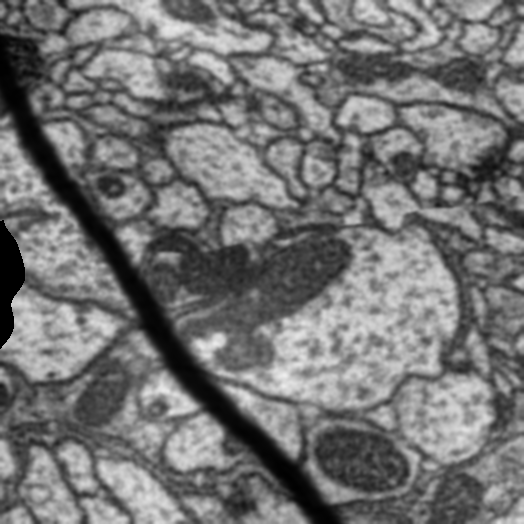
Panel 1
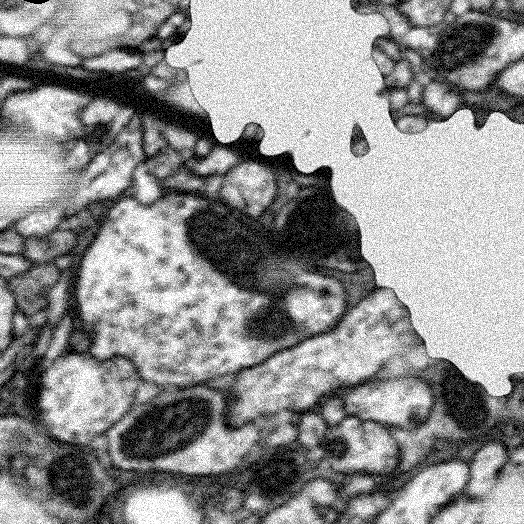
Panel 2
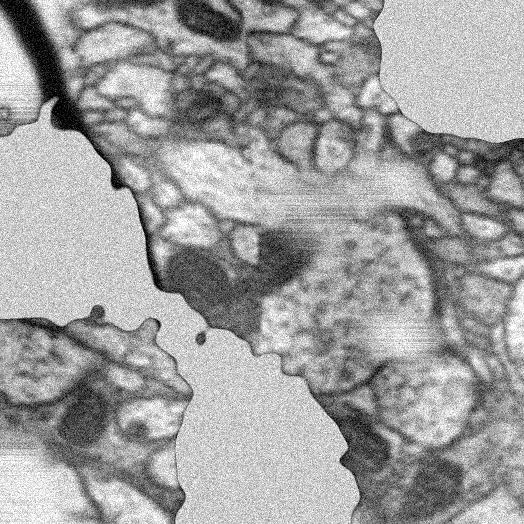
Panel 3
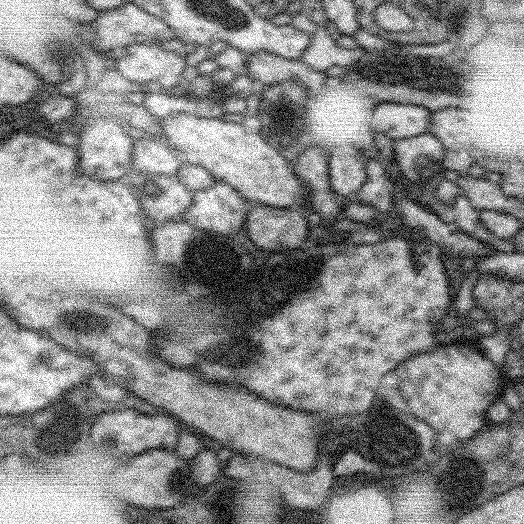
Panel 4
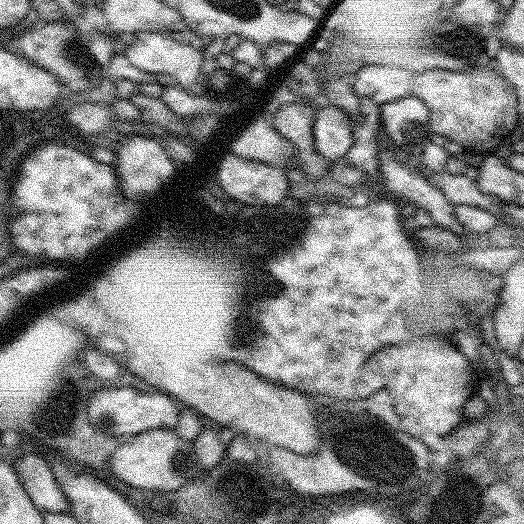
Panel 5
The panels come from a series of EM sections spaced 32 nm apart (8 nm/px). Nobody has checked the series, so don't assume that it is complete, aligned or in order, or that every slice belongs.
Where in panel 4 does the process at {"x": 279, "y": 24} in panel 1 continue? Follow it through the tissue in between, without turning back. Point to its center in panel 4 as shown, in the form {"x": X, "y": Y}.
{"x": 324, "y": 53}

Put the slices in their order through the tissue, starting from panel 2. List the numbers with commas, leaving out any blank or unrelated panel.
2, 1, 3, 5, 4

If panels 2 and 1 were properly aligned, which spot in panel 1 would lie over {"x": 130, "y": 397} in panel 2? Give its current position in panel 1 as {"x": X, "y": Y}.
{"x": 400, "y": 420}

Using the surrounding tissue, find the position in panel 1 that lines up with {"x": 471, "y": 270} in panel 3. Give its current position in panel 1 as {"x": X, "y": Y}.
{"x": 495, "y": 284}

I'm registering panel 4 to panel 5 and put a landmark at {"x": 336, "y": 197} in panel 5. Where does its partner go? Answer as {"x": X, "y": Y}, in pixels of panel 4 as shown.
{"x": 350, "y": 234}

